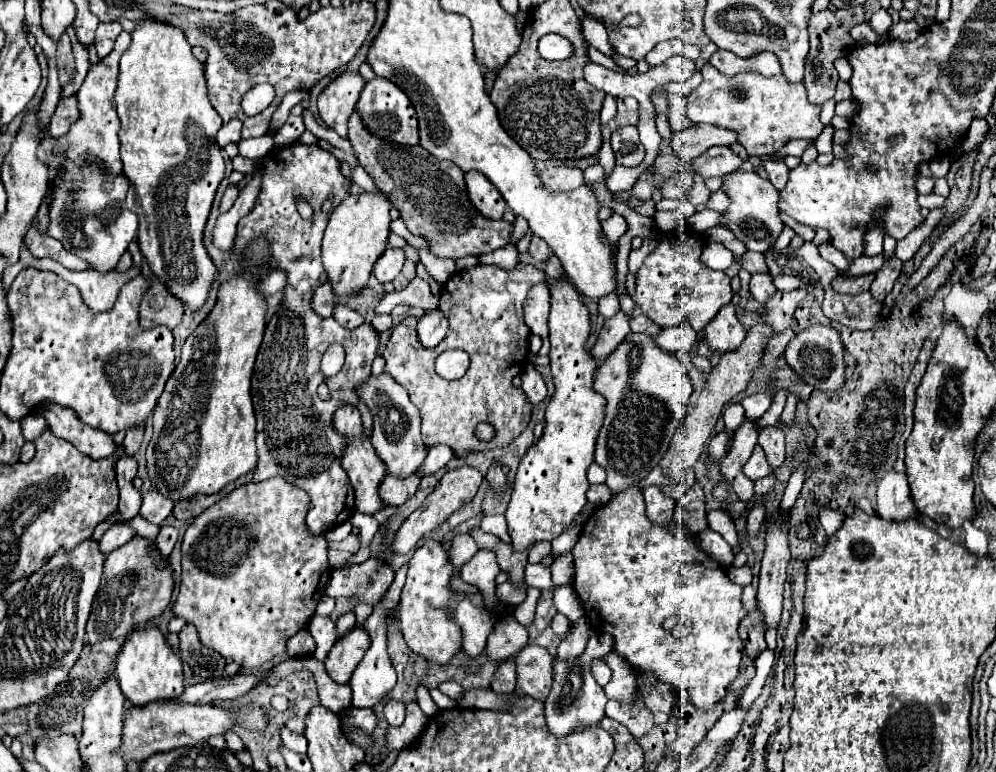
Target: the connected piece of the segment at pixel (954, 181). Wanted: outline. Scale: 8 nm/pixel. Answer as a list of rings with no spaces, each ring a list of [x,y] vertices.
[[[978,150],[970,152],[970,154],[960,154],[958,162],[954,162],[954,166],[950,168],[946,180],[948,180],[948,186],[950,186],[950,194],[946,198],[946,204],[944,204],[944,220],[950,220],[954,216],[954,212],[958,208],[962,208],[964,200],[968,198],[968,192],[970,192],[970,178],[972,178],[972,166],[974,166],[974,160],[978,156]]]

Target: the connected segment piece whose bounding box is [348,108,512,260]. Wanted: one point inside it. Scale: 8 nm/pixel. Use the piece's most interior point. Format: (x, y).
(430, 194)

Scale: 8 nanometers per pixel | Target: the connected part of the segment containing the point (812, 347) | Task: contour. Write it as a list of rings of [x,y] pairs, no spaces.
[[[816,324],[816,326],[806,328],[804,332],[796,334],[786,348],[786,362],[800,376],[802,382],[806,382],[822,392],[836,392],[844,386],[844,372],[846,372],[844,344],[840,340],[840,332],[832,326]]]

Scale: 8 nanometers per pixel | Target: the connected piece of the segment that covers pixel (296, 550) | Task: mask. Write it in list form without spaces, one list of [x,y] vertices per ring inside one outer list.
[[[274,476],[234,488],[188,526],[182,542],[182,582],[174,616],[194,624],[200,642],[220,652],[226,662],[260,668],[264,662],[282,654],[286,640],[300,632],[306,620],[314,616],[330,578],[330,564],[324,536],[312,536],[304,524],[308,504],[310,498],[304,490]]]

